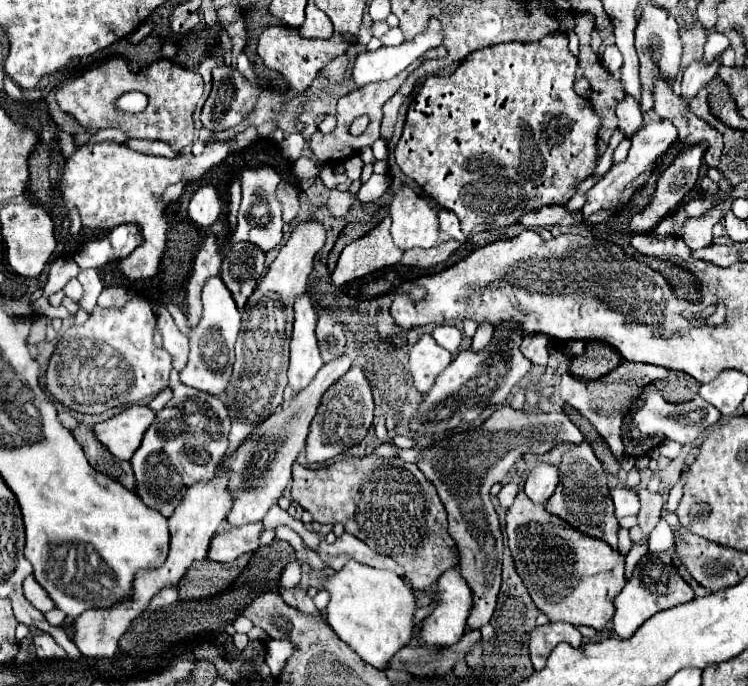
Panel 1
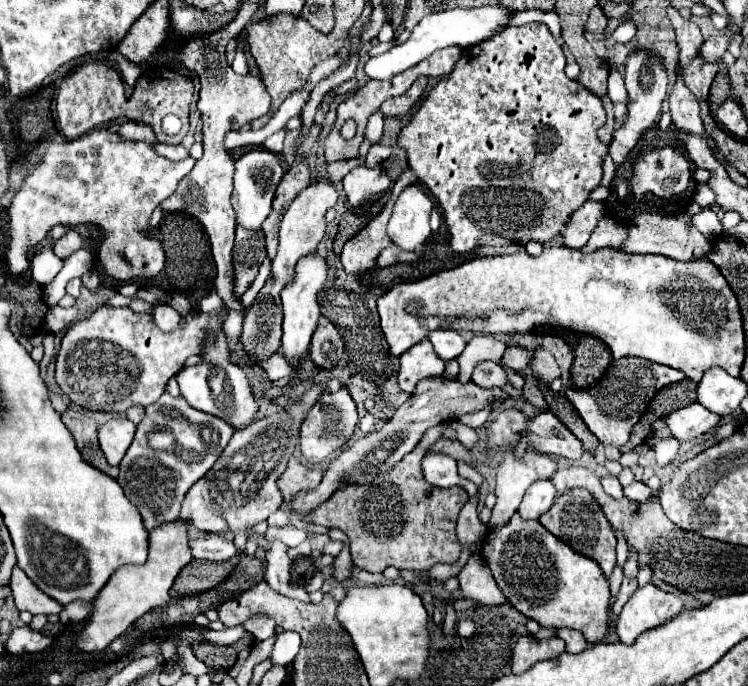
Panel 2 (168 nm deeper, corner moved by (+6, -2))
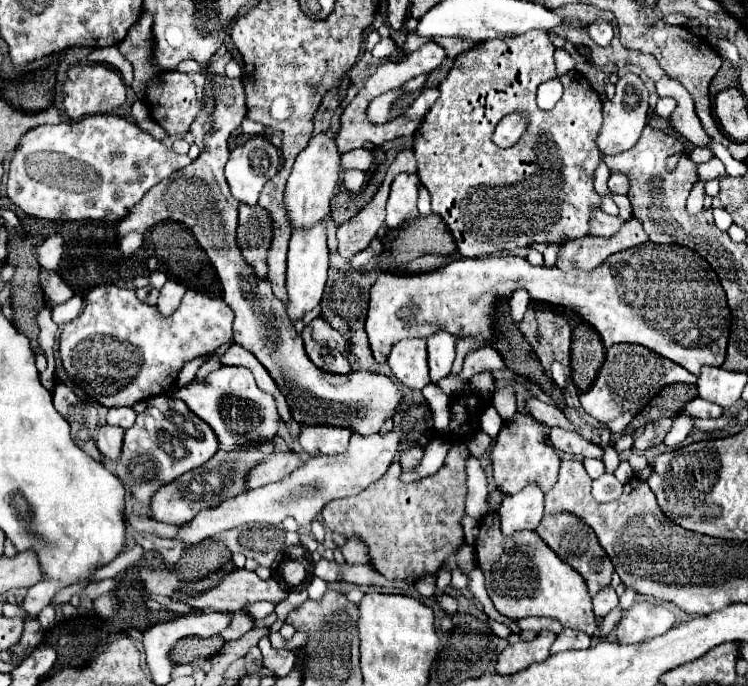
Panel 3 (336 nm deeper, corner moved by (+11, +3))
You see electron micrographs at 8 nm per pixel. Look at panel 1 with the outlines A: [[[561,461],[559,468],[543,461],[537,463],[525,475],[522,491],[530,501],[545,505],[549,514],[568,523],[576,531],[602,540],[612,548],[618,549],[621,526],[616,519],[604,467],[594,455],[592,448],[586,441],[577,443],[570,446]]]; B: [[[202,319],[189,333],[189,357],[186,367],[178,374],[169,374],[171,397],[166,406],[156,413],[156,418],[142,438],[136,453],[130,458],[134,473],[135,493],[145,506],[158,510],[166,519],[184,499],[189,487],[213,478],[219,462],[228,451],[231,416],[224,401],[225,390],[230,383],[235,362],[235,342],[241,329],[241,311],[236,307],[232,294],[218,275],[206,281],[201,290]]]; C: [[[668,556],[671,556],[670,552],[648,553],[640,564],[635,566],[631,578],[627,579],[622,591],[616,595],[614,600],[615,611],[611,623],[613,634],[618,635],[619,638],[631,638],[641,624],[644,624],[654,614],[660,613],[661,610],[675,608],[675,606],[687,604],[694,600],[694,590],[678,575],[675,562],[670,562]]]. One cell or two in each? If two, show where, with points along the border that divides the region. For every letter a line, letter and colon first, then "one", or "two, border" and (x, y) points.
A: two, border (559, 468), (557, 485), (545, 504)
B: two, border (179, 381), (190, 387), (223, 398)
C: one

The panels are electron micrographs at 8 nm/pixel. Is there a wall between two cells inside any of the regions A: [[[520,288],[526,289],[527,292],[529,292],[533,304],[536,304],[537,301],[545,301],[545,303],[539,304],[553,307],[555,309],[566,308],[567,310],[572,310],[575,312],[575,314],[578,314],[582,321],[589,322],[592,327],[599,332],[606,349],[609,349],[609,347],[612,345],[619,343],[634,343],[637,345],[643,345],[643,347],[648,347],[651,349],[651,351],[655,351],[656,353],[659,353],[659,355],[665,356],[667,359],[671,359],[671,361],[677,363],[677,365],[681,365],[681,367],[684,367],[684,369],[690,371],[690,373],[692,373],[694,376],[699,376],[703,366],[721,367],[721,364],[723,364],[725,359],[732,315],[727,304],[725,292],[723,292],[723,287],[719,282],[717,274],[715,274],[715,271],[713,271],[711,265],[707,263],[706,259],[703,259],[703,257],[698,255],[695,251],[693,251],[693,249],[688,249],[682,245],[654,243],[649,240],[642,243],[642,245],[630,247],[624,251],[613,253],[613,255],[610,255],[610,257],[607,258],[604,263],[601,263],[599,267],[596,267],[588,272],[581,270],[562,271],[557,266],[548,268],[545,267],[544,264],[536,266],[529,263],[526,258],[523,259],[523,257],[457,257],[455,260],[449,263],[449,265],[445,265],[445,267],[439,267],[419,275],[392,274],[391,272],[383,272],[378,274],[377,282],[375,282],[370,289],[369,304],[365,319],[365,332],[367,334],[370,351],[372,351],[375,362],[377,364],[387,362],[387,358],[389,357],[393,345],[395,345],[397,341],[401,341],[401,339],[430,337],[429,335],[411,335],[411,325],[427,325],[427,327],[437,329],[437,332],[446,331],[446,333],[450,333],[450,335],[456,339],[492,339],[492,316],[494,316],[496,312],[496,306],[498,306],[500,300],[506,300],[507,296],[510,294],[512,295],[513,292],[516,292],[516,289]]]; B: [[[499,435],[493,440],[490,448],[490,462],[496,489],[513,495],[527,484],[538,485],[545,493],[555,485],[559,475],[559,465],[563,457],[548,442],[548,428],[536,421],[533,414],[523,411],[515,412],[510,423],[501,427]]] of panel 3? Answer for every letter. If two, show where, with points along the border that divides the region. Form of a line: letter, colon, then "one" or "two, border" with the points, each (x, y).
A: one
B: one

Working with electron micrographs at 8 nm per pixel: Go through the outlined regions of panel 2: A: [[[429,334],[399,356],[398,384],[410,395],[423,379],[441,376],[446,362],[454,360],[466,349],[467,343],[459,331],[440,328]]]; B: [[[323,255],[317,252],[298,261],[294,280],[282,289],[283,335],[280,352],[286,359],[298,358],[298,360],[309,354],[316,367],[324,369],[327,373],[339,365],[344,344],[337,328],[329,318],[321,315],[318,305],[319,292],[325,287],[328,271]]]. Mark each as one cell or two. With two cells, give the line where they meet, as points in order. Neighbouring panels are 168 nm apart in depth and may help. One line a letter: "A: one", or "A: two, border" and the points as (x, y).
A: two, border (427, 338), (433, 349), (446, 361)
B: two, border (320, 314), (310, 338), (309, 353)

